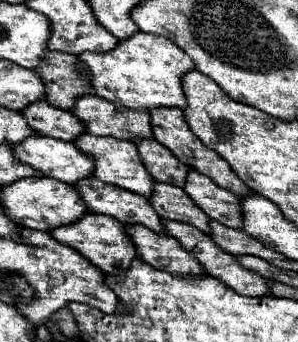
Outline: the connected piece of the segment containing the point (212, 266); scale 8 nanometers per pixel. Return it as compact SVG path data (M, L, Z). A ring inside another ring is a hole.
M163 219L163 227L165 227L165 233L167 233L167 235L175 237L189 253L195 255L195 259L201 263L201 267L203 267L203 271L205 271L207 275L217 277L219 281L223 281L225 285L229 285L231 289L235 289L235 291L241 293L241 295L251 295L251 297L269 295L269 285L267 285L267 281L265 281L261 275L255 275L253 271L243 269L243 267L235 261L235 257L229 255L229 253L225 253L223 249L219 249L219 247L211 241L211 237L209 237L207 233L197 231L195 227L189 227L187 223L169 223L169 221L165 221L165 219Z

